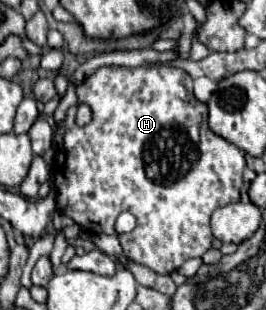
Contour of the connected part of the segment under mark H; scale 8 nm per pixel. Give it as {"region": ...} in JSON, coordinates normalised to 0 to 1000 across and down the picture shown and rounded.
{"region":[[[605,203],[598,210],[530,210],[530,216],[380,216],[380,223],[365,223],[335,255],[320,255],[289,281],[289,313],[297,313],[297,326],[327,332],[350,352],[350,390],[327,410],[289,410],[282,403],[282,345],[259,345],[259,358],[244,371],[252,481],[244,481],[244,461],[237,461],[237,494],[229,487],[214,494],[207,552],[199,552],[199,584],[207,584],[207,603],[214,603],[214,668],[222,668],[222,681],[237,681],[297,732],[312,732],[312,745],[335,745],[335,752],[402,752],[402,758],[425,752],[432,706],[440,706],[440,694],[455,681],[500,687],[508,706],[515,706],[515,732],[492,752],[447,758],[455,797],[462,797],[470,823],[492,842],[508,842],[523,855],[545,855],[545,861],[560,861],[568,874],[583,874],[598,887],[650,881],[703,835],[756,829],[771,810],[786,810],[793,803],[793,784],[801,784],[801,752],[786,739],[786,700],[793,700],[793,687],[816,668],[898,648],[898,616],[906,616],[906,597],[914,597],[906,565],[914,565],[921,513],[914,513],[906,481],[891,481],[876,461],[816,442],[771,403],[778,377],[771,377],[771,365],[756,371],[748,326],[726,306],[726,261],[718,261],[718,248],[688,223],[665,223],[665,216],[643,216],[643,210],[605,210]]]}

